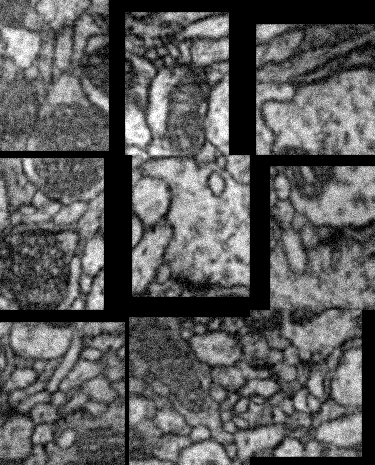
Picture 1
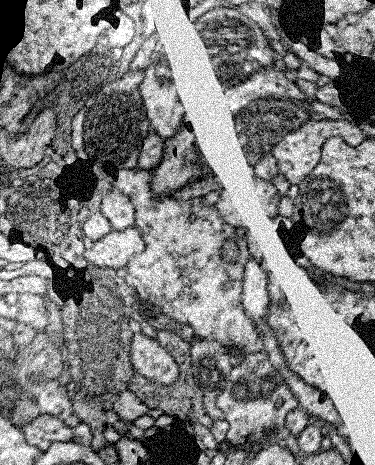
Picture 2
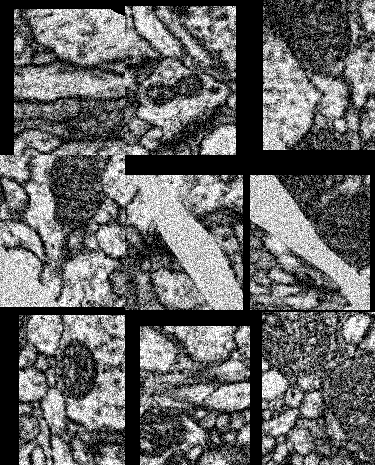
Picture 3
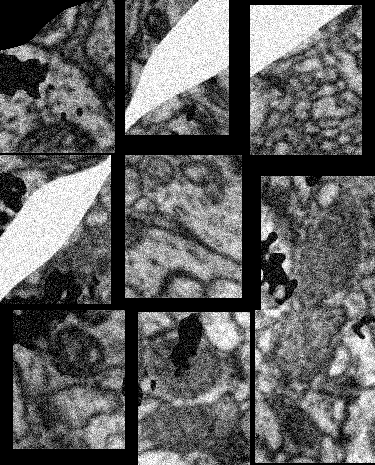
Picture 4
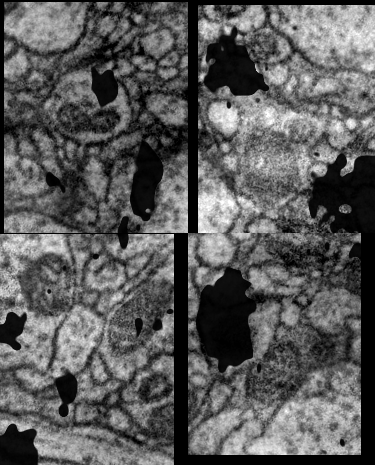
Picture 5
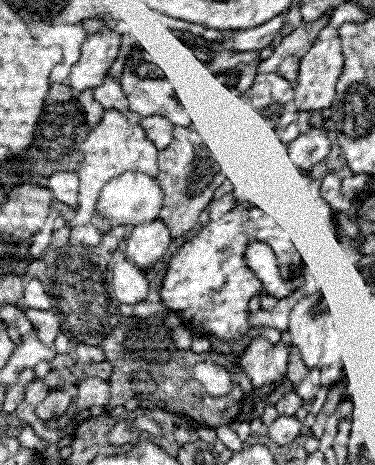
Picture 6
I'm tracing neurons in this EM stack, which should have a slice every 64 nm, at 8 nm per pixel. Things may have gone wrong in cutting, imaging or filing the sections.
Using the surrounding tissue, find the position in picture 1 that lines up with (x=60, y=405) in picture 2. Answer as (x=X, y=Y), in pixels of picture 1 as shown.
(x=174, y=419)

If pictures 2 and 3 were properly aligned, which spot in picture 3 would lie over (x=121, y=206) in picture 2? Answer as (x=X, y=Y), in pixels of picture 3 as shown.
(x=23, y=258)

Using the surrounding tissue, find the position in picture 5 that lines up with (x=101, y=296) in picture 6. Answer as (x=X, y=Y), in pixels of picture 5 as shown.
(x=293, y=230)

